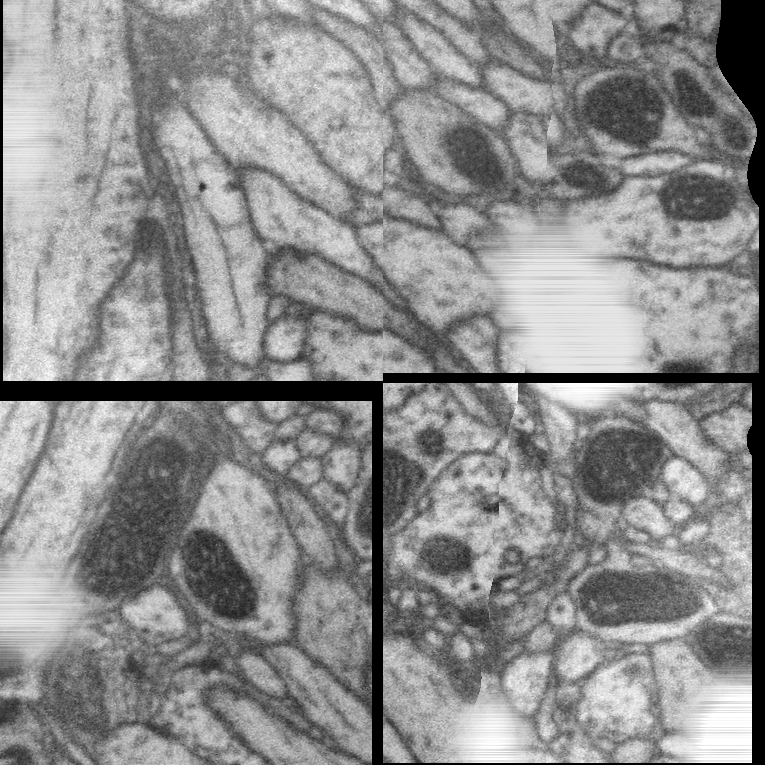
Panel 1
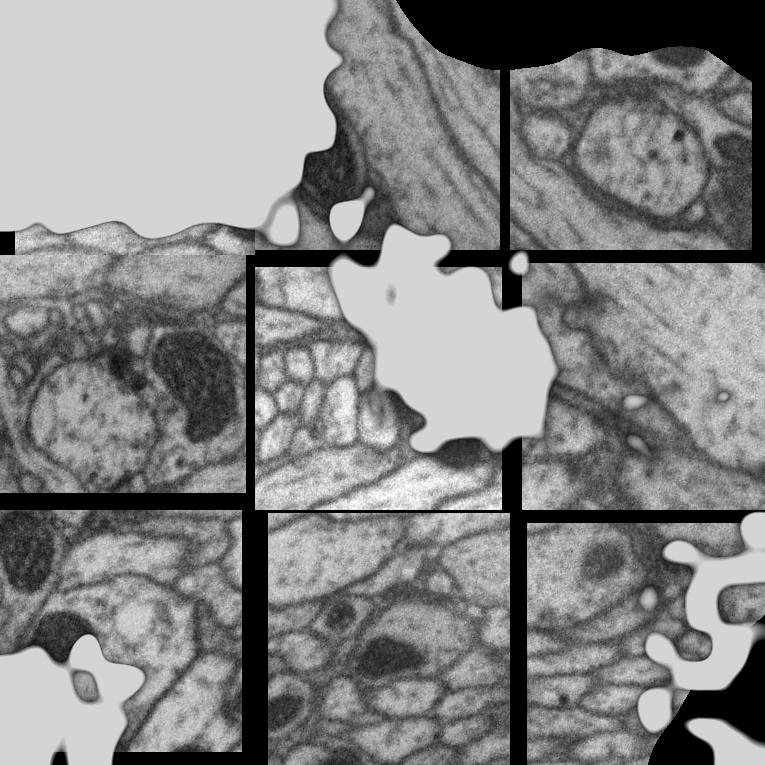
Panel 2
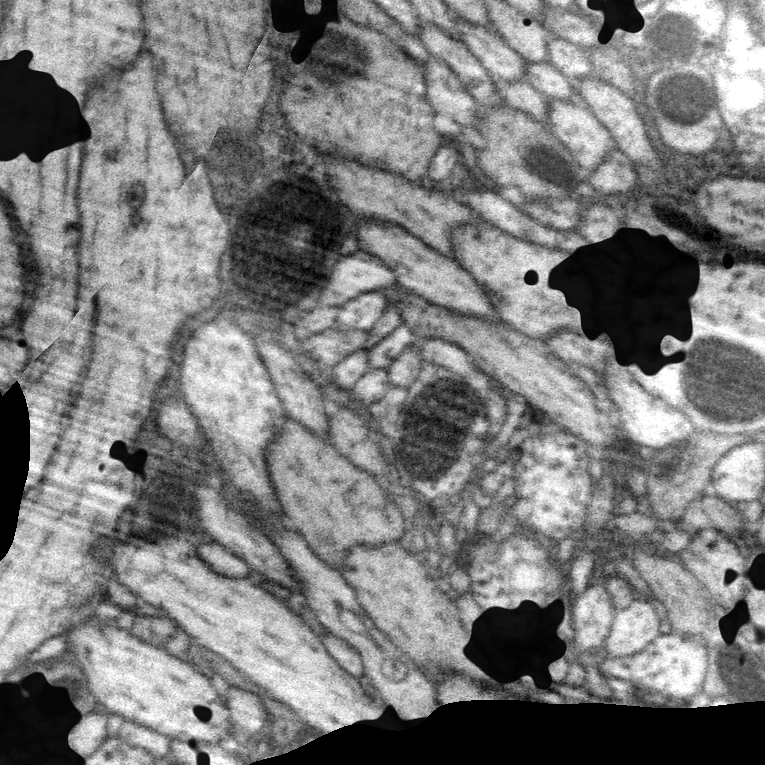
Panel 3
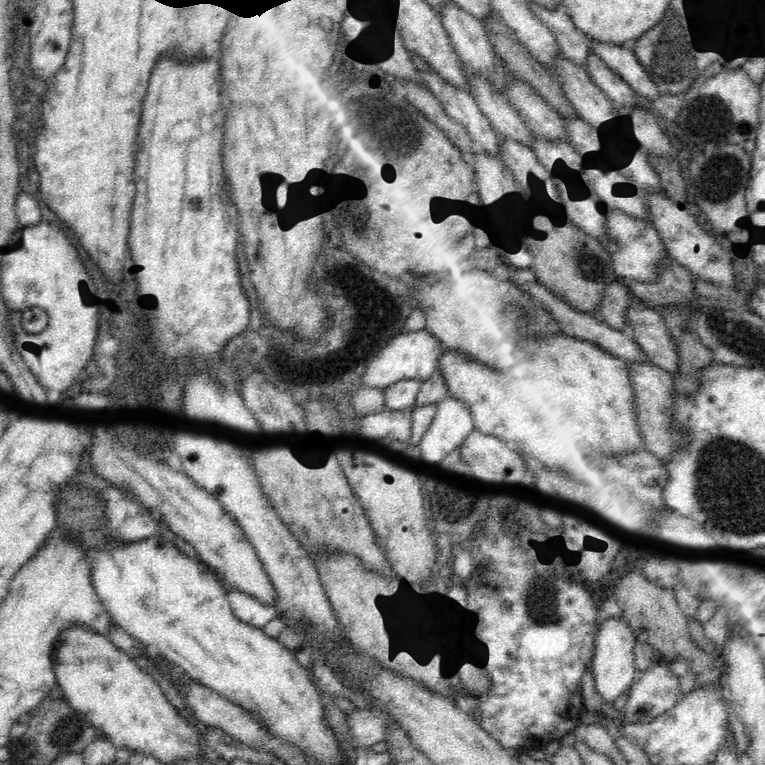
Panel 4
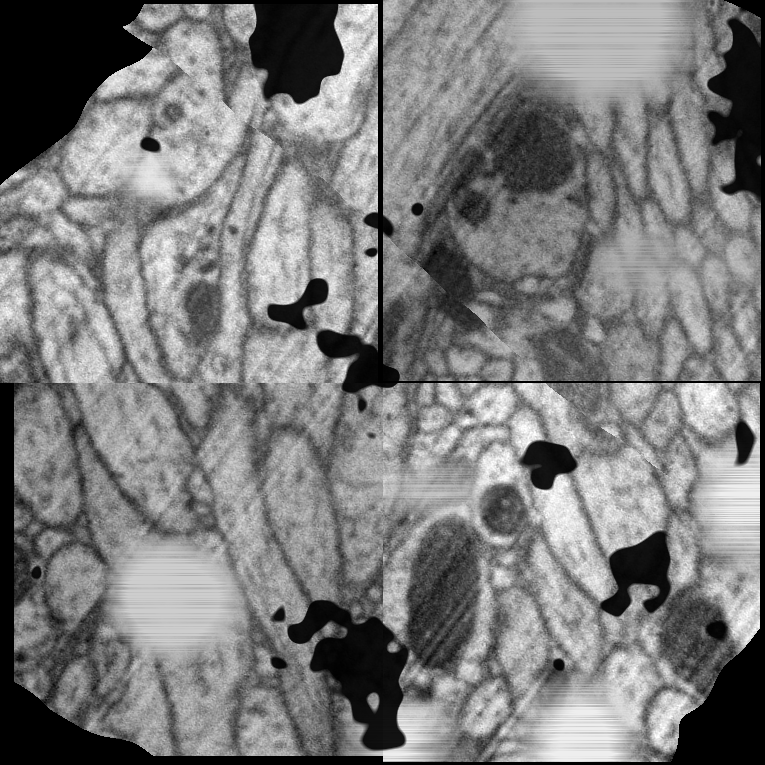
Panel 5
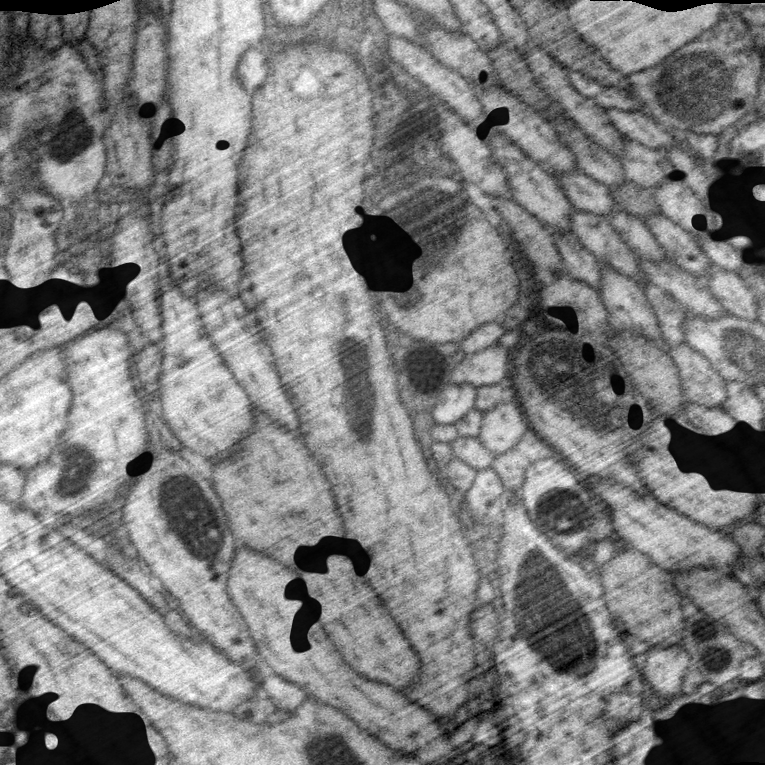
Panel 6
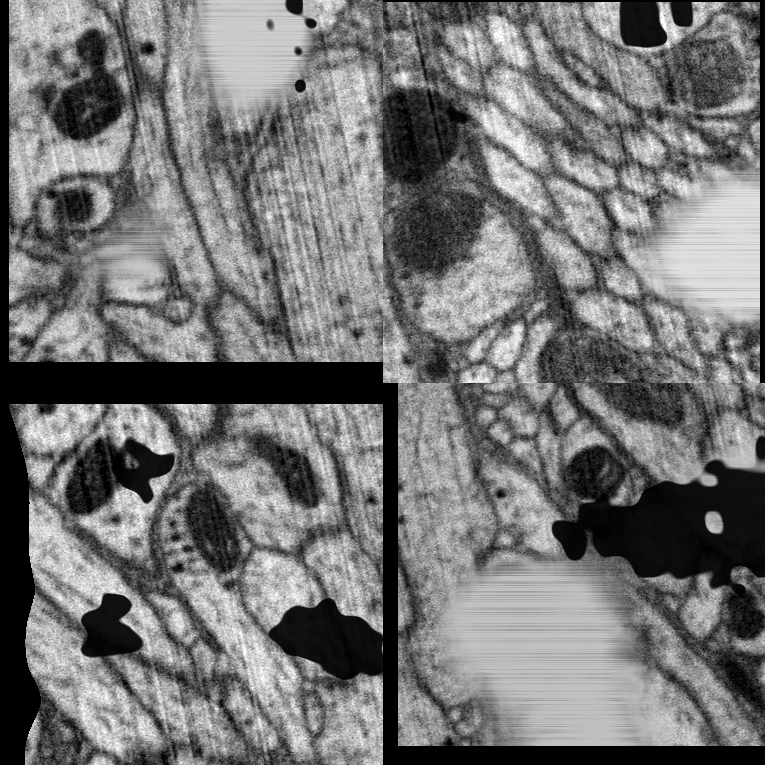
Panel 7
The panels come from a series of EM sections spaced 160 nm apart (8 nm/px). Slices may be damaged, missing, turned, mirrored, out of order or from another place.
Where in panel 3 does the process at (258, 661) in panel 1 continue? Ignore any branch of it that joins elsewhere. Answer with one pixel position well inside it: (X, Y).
(349, 659)

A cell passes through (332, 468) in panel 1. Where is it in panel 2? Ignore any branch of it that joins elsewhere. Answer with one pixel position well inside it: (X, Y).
(260, 409)

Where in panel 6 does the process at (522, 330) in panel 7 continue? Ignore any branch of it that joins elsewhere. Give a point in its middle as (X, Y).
(489, 366)

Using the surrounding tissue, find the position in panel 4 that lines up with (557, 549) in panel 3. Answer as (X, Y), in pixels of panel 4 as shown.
(577, 611)

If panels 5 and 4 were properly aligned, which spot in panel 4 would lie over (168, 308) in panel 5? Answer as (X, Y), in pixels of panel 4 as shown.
(137, 441)

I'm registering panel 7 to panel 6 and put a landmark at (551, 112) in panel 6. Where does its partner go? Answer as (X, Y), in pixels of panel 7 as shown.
(565, 102)

